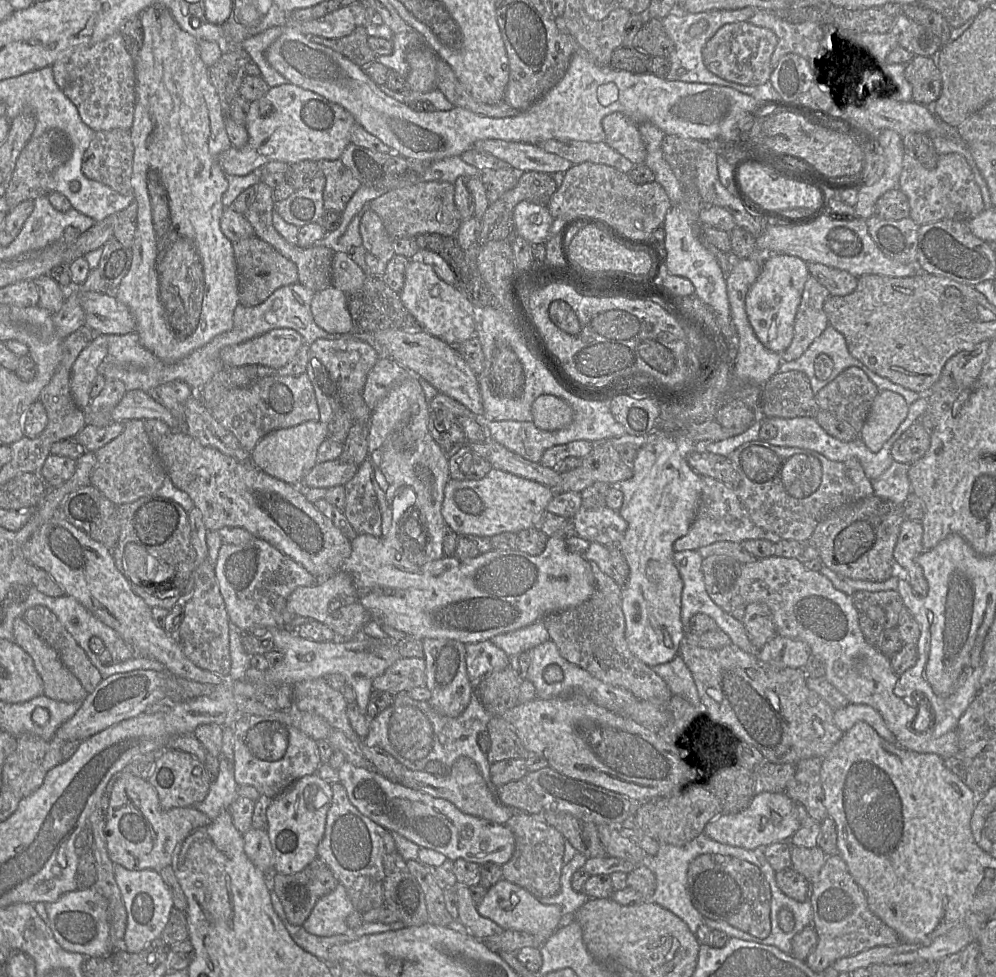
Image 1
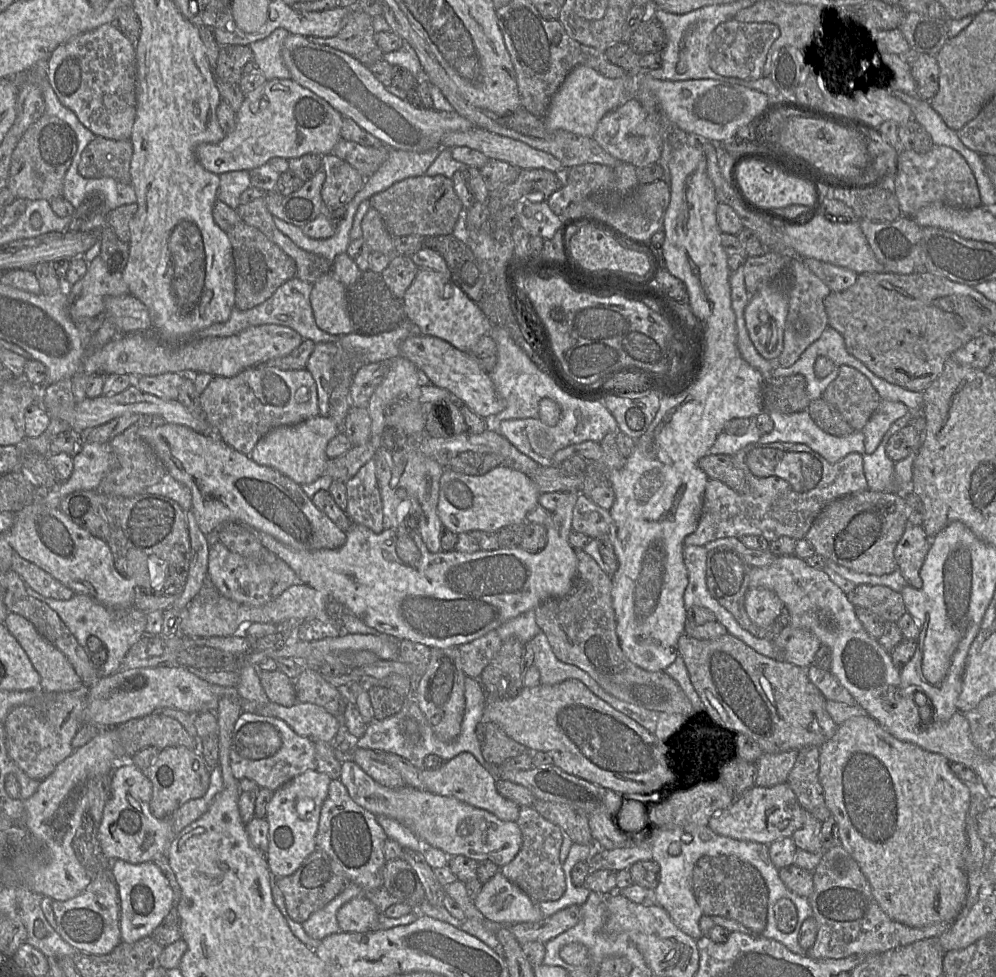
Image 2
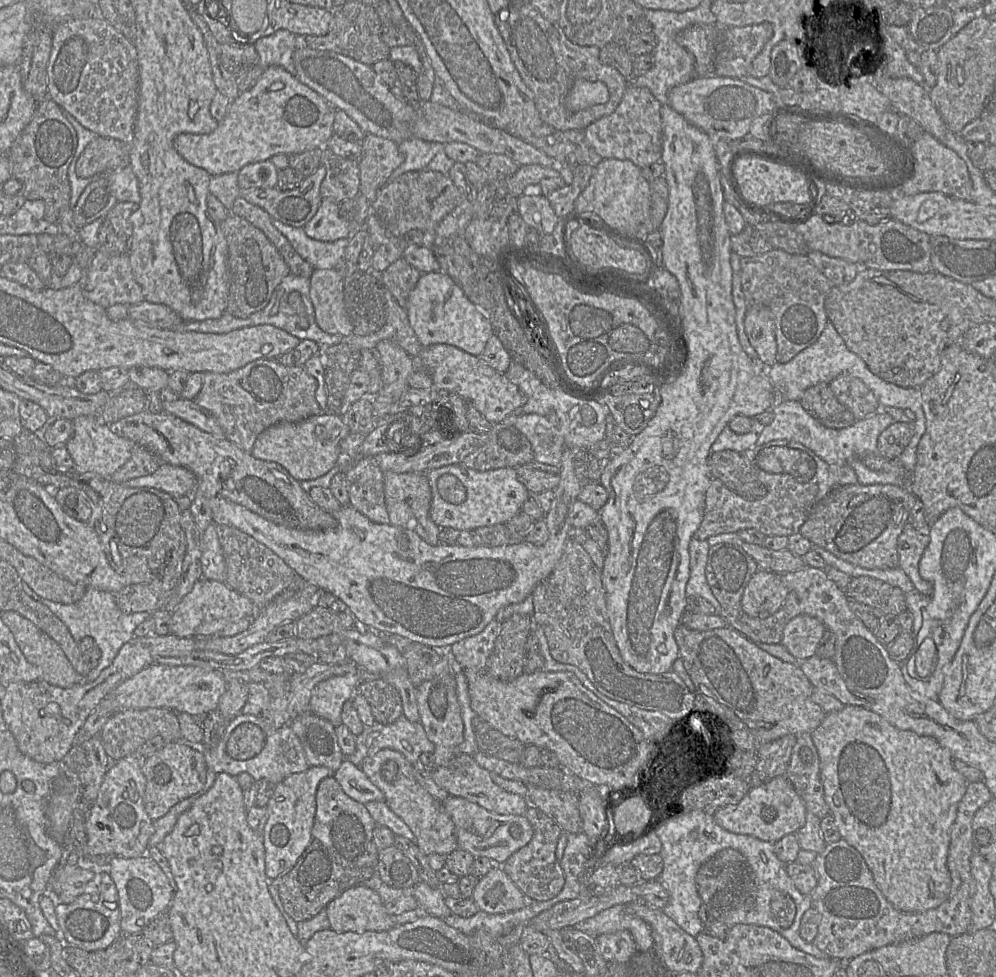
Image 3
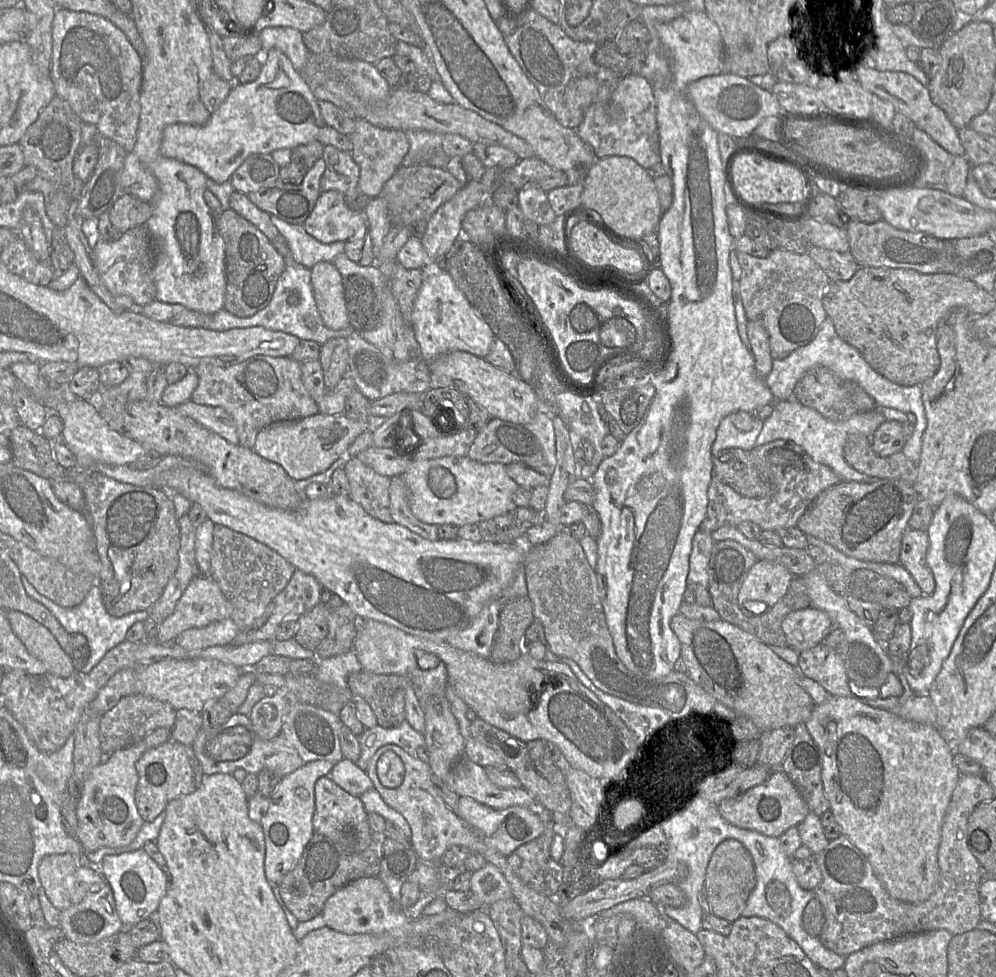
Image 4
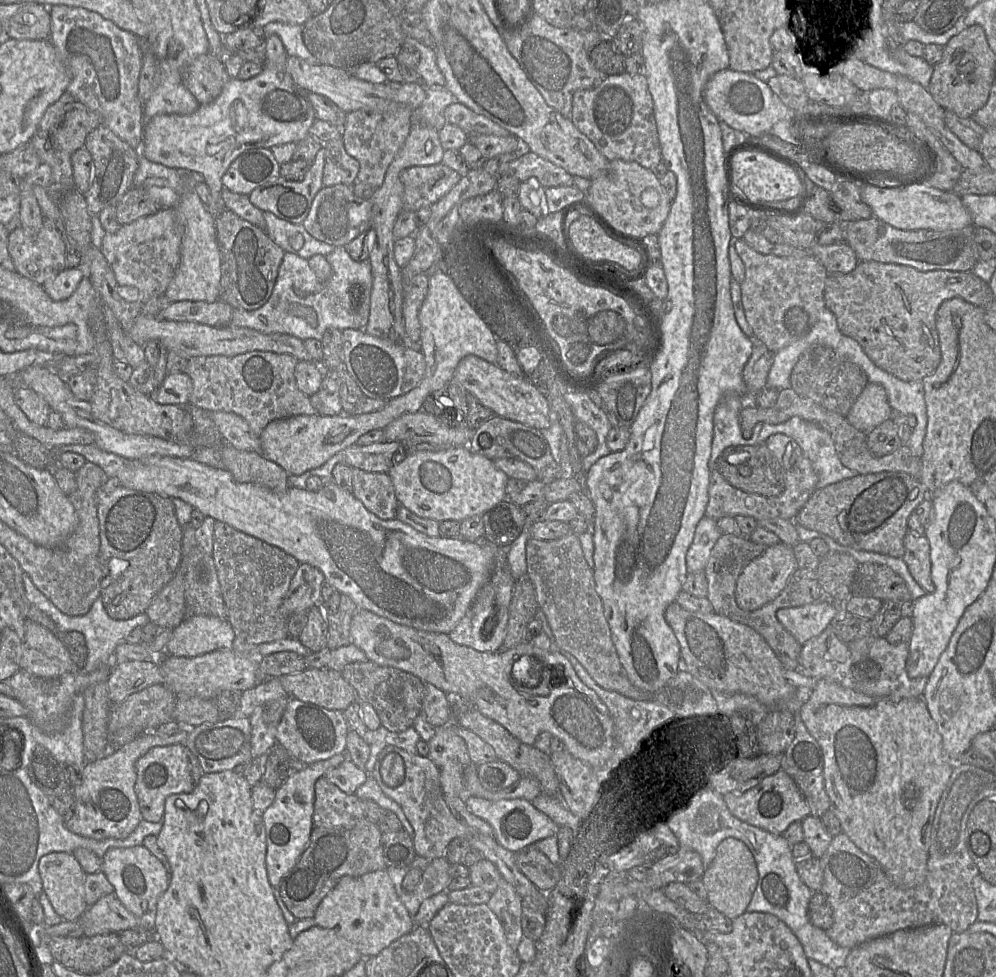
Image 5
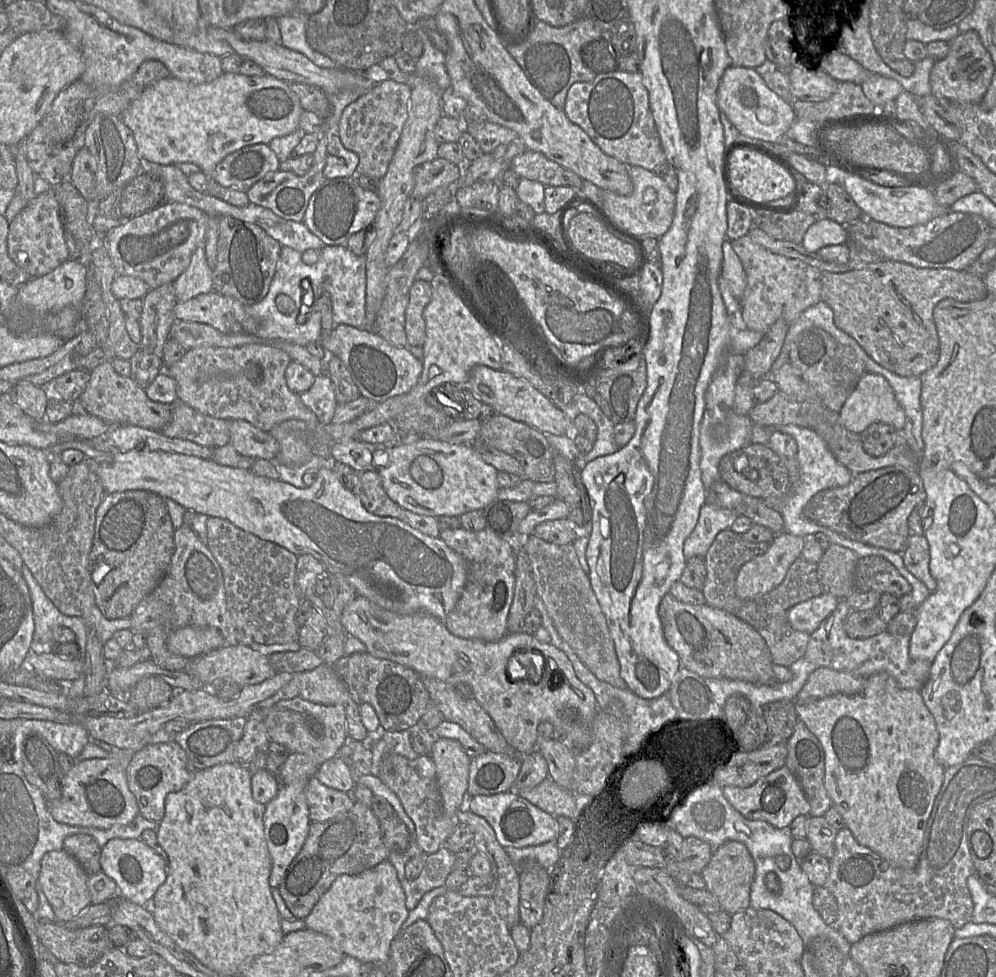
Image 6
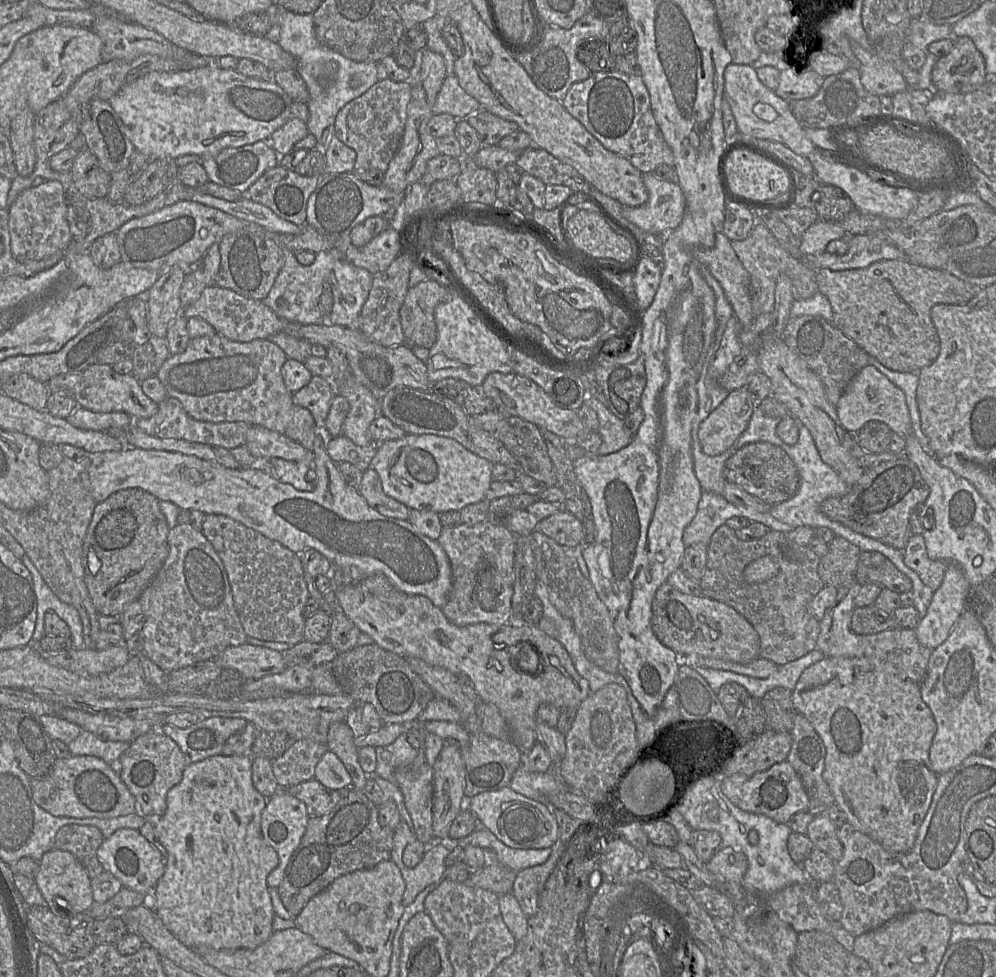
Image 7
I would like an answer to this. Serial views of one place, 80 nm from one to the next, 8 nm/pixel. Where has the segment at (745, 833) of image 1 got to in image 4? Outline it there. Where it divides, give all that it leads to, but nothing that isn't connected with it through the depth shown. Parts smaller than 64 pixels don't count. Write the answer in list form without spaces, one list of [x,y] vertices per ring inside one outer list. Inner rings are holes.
[[[781,769],[773,770],[764,782],[750,788],[742,796],[722,800],[718,810],[728,823],[770,837],[780,837],[789,828],[798,826],[810,813],[800,792]]]

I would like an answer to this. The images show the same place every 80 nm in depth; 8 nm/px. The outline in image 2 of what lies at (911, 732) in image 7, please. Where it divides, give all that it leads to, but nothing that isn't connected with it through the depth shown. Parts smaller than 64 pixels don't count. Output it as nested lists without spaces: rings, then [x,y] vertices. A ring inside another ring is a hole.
[[[870,715],[855,716],[846,720],[838,726],[833,737],[819,747],[818,780],[824,790],[825,804],[838,825],[840,845],[859,865],[879,907],[892,920],[910,927],[921,928],[941,922],[953,922],[963,909],[967,898],[968,881],[964,869],[968,845],[966,818],[974,788],[959,779],[950,769],[949,763],[942,754],[924,750],[915,744],[895,738]]]

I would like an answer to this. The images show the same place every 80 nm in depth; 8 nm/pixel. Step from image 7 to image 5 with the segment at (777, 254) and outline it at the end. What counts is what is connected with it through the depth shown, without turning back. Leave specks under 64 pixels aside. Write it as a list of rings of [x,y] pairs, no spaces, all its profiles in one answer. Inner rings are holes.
[[[742,238],[733,243],[744,264],[741,300],[748,324],[769,351],[778,352],[783,347],[806,335],[826,307],[824,288],[828,272],[811,253],[804,256],[776,256],[761,254]]]

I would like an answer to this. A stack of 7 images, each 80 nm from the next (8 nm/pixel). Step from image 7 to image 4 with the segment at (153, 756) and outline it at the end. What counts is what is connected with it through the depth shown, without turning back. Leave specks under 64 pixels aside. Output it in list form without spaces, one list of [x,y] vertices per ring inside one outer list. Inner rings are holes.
[[[172,740],[148,749],[138,759],[136,770],[138,782],[135,802],[140,816],[146,822],[154,821],[165,811],[171,800],[195,792],[200,787],[204,775],[192,747]]]

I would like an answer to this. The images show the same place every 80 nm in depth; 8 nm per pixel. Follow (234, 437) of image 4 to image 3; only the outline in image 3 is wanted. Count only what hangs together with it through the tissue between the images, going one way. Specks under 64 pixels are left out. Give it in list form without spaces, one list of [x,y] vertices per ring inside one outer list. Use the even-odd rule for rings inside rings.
[[[164,391],[162,411],[176,416],[204,432],[218,438],[225,438],[224,432],[214,415],[199,406],[195,400],[183,399],[173,395],[170,391]]]

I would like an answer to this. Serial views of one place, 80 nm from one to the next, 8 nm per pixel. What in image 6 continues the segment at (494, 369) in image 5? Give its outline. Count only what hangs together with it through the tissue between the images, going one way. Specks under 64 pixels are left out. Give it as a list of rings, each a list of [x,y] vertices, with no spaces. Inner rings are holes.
[[[477,365],[471,370],[464,386],[468,387],[481,401],[493,407],[496,414],[523,422],[543,433],[566,435],[572,440],[578,435],[573,425],[572,415],[568,415],[556,407],[529,381],[516,377],[503,369],[495,370],[485,365]]]

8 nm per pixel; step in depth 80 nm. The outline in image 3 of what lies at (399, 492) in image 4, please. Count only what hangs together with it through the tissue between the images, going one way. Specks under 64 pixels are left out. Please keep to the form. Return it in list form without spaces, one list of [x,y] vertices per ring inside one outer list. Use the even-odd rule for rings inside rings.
[[[384,473],[385,503],[390,523],[414,530],[426,543],[438,545],[440,527],[430,518],[431,487],[426,473]]]

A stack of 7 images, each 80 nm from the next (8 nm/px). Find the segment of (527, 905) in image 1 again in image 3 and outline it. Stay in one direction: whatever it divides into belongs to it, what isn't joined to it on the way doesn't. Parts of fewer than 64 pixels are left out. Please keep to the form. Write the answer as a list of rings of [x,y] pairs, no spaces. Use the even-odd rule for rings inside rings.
[[[498,864],[479,878],[472,899],[479,910],[487,913],[512,912],[527,905],[525,895]]]

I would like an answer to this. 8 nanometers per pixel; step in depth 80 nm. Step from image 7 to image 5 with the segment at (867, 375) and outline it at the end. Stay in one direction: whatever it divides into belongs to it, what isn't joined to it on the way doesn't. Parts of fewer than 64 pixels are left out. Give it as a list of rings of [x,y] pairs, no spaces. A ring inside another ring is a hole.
[[[868,382],[849,410],[846,419],[856,429],[869,432],[882,422],[893,418],[885,389]]]

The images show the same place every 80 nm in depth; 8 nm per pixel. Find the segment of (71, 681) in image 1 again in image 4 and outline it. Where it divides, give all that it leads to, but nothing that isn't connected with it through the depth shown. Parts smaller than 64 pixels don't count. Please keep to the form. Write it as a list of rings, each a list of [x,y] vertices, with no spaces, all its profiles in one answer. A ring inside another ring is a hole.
[[[7,611],[6,617],[27,651],[45,664],[47,674],[68,678],[76,671],[71,657],[46,627],[19,611]]]

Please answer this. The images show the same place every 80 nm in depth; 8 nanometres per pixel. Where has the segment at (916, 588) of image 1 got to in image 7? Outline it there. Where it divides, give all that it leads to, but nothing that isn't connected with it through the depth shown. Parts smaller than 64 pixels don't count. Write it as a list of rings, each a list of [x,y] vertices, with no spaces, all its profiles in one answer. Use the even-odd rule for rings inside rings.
[[[912,534],[905,549],[904,563],[915,571],[925,585],[935,592],[944,579],[949,563],[931,560],[928,557],[925,540],[921,534]]]

